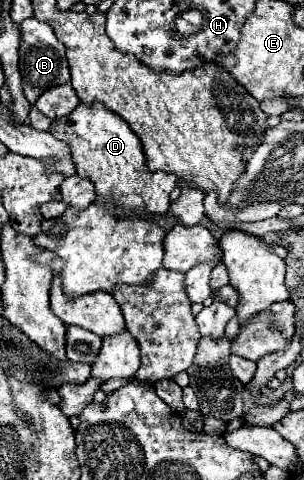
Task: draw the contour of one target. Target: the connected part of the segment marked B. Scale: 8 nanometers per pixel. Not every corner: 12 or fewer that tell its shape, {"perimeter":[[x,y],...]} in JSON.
{"perimeter":[[46,22],[20,26],[22,86],[34,104],[70,82],[64,46]]}

